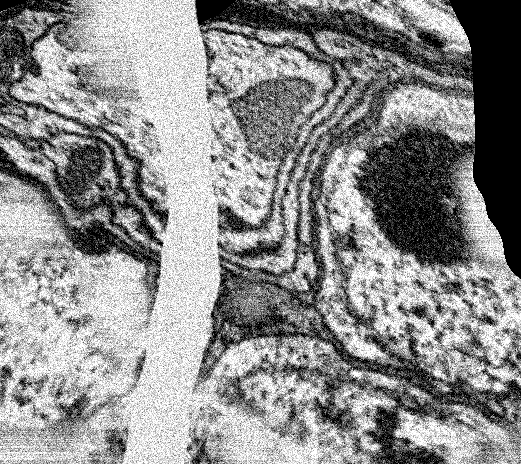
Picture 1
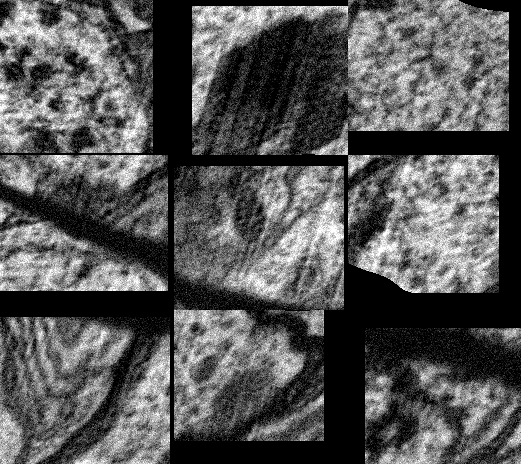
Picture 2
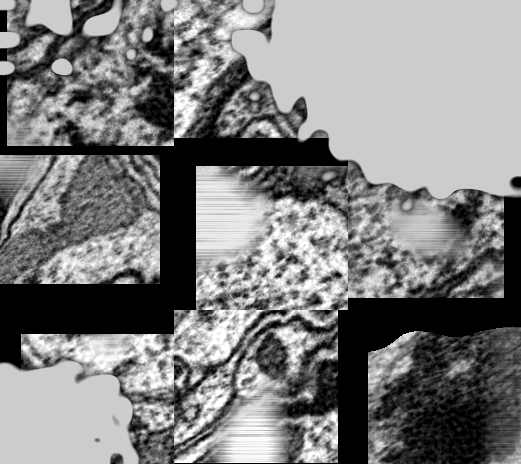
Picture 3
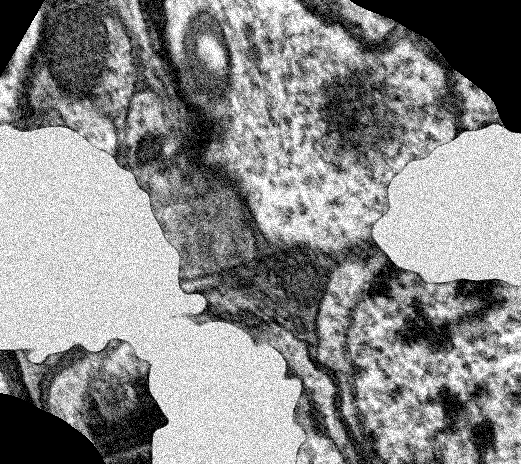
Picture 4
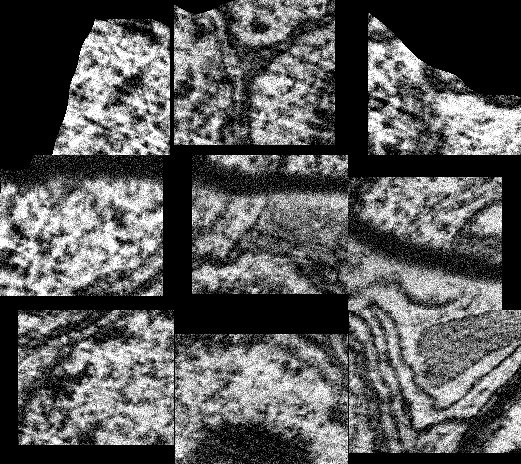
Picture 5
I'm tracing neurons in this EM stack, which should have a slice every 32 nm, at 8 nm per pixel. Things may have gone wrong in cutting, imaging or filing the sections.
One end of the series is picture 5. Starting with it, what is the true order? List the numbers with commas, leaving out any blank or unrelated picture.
5, 4, 3, 2, 1

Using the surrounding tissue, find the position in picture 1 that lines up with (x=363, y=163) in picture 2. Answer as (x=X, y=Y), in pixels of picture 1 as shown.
(x=493, y=427)

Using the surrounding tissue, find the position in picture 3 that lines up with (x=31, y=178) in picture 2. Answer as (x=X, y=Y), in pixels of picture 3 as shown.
(x=347, y=198)

